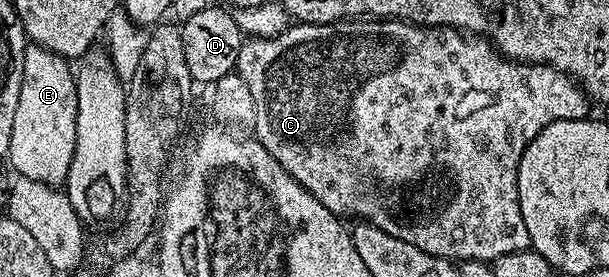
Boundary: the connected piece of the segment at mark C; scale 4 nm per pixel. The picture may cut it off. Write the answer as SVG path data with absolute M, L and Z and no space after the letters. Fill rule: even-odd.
M364 17L359 21L341 21L339 23L297 22L295 25L289 25L284 32L274 36L272 39L248 37L240 44L236 71L242 77L242 81L246 81L246 85L250 85L250 94L254 97L254 109L256 110L254 137L264 146L266 153L270 153L270 157L274 157L274 161L278 161L278 165L282 165L282 169L286 169L286 173L290 173L290 177L294 177L294 181L298 181L298 185L302 185L318 201L322 201L322 205L326 205L326 209L330 209L332 215L337 217L349 215L352 221L360 220L374 225L378 229L390 233L390 237L398 237L402 241L406 241L434 257L449 261L491 261L502 257L506 253L526 251L531 248L530 233L526 230L526 221L522 221L522 209L518 201L518 165L522 161L522 153L526 149L526 145L530 145L530 141L534 141L534 137L538 133L542 133L542 129L546 129L546 125L550 125L559 119L583 119L589 114L588 106L590 106L590 100L585 95L584 89L580 86L579 82L573 79L572 76L564 74L557 67L542 63L518 63L504 58L483 37L465 37L454 27L425 27L419 23L409 23L403 19Z

